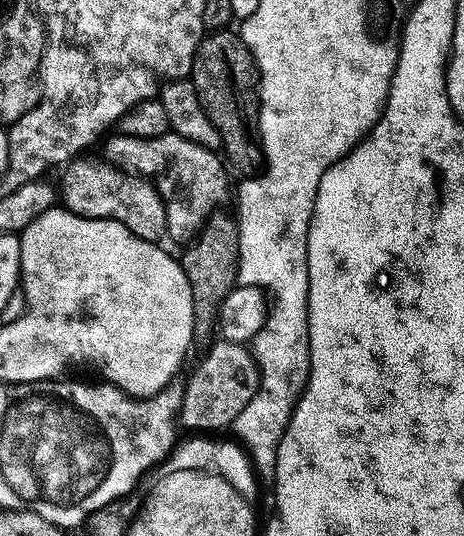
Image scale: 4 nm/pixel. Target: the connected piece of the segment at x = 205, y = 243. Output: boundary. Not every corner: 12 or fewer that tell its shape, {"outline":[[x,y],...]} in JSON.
{"outline":[[211,211],[180,255],[199,308],[238,278],[237,218]]}

